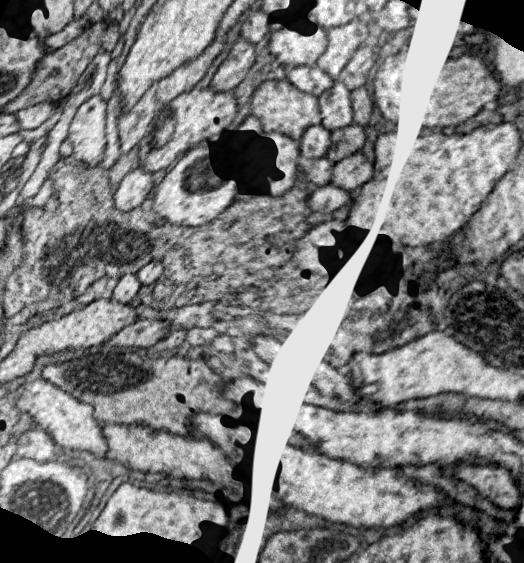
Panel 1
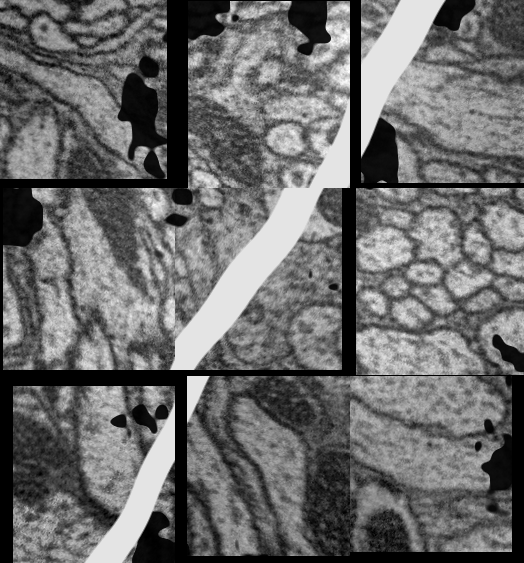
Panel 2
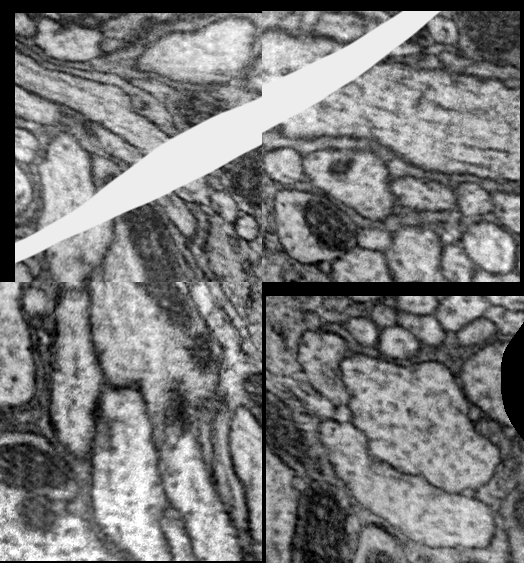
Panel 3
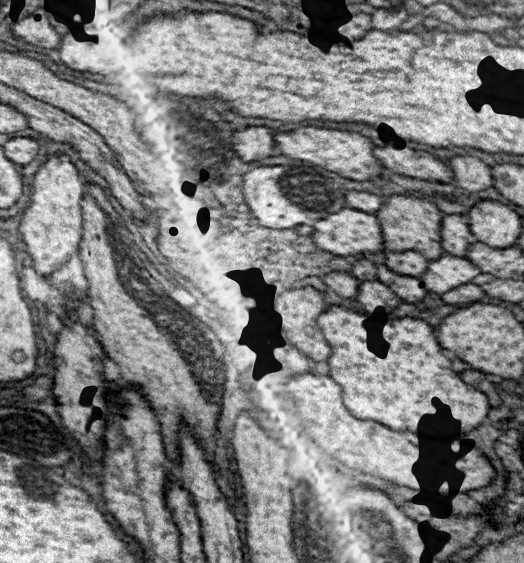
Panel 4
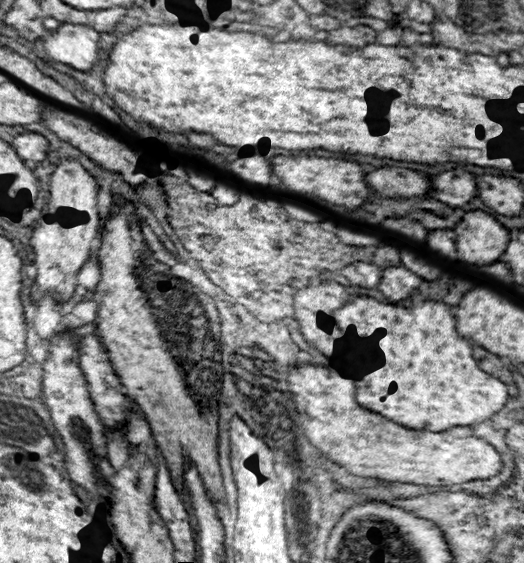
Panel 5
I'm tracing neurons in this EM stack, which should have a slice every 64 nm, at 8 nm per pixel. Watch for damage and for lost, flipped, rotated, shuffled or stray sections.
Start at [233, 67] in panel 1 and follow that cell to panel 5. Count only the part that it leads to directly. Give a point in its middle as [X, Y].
[390, 182]

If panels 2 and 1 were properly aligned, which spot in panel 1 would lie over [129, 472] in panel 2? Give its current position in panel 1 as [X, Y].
[381, 492]

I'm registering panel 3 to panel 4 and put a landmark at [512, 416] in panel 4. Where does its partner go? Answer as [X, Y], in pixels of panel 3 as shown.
[517, 469]

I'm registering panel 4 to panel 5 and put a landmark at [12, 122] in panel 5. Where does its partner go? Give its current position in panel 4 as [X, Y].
[8, 130]

